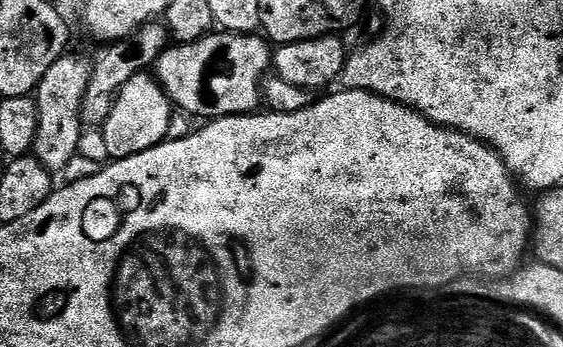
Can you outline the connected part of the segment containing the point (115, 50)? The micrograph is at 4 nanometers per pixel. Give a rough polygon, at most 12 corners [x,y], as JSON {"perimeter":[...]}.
{"perimeter":[[154,20],[92,63],[82,127],[101,128],[114,95],[156,67],[167,31]]}

